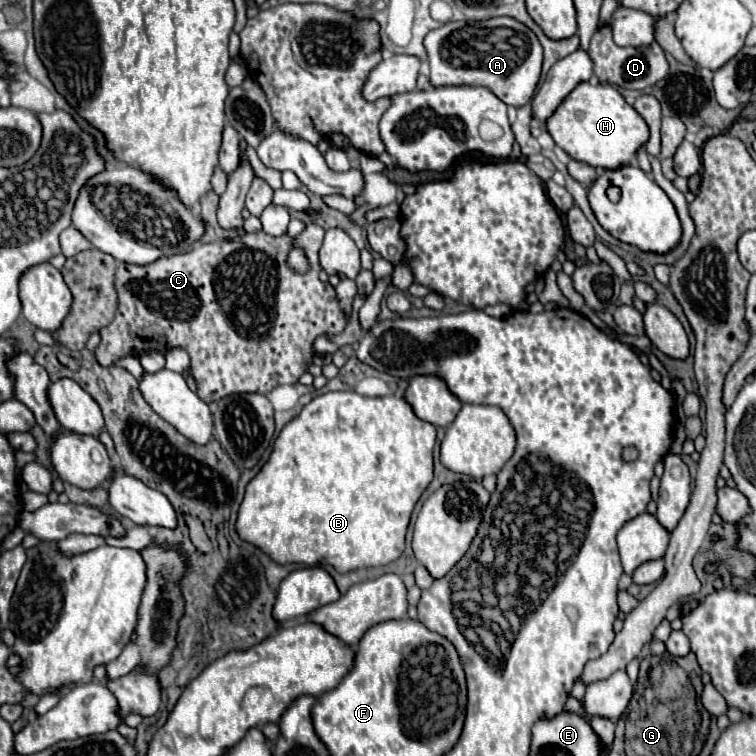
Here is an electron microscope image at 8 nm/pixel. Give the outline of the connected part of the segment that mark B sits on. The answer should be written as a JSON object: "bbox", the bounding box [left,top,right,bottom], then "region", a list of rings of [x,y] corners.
{"bbox":[235,375,461,573],"region":[[[433,375],[413,377],[409,381],[407,391],[405,391],[405,399],[403,397],[395,397],[395,395],[363,397],[363,395],[357,395],[355,391],[335,391],[335,393],[317,395],[313,401],[309,401],[303,407],[303,411],[295,419],[291,419],[283,427],[283,431],[279,433],[279,437],[273,443],[273,451],[271,451],[269,461],[247,483],[245,497],[243,497],[243,503],[239,507],[237,523],[235,523],[237,535],[243,541],[259,547],[263,553],[267,553],[279,565],[287,565],[287,563],[331,565],[339,573],[349,573],[349,571],[361,569],[361,567],[379,567],[379,565],[387,565],[387,563],[395,561],[405,549],[405,531],[407,531],[413,507],[419,501],[421,493],[427,489],[427,485],[433,479],[433,447],[435,447],[435,437],[437,437],[437,429],[435,427],[449,427],[453,423],[455,415],[459,413],[459,409],[461,409],[461,401],[453,393],[449,393],[447,385],[439,377],[433,377]]]}

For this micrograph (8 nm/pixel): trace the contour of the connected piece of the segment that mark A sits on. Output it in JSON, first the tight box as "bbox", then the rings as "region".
{"bbox":[425,17,543,107],"region":[[[493,17],[487,21],[451,21],[425,37],[429,55],[429,81],[433,87],[483,85],[503,103],[521,107],[531,101],[539,75],[543,49],[535,33],[513,17]]]}

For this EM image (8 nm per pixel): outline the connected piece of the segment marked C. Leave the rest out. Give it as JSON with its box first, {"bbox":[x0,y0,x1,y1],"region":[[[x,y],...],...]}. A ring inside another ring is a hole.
{"bbox":[95,225,347,403],"region":[[[307,225],[303,233],[299,233],[297,237],[287,237],[287,235],[281,235],[281,237],[271,237],[263,231],[257,231],[257,233],[249,233],[249,241],[245,241],[245,261],[243,261],[243,241],[241,239],[227,239],[227,241],[215,241],[215,243],[203,243],[203,245],[195,245],[191,251],[185,251],[183,255],[171,255],[167,259],[157,259],[155,263],[149,263],[149,265],[129,265],[129,263],[119,263],[119,269],[117,269],[117,281],[115,281],[115,287],[119,291],[119,309],[115,313],[115,319],[105,327],[101,329],[101,343],[99,347],[95,349],[95,357],[101,365],[113,365],[121,355],[131,355],[131,353],[143,353],[143,351],[159,351],[159,353],[167,353],[169,349],[173,347],[181,347],[189,353],[191,357],[191,369],[189,373],[193,375],[193,379],[197,381],[197,395],[205,401],[205,403],[215,403],[227,395],[233,395],[233,393],[269,393],[273,387],[279,385],[279,381],[283,385],[295,385],[299,381],[299,377],[305,373],[305,361],[313,357],[313,341],[315,337],[319,335],[335,335],[335,333],[341,333],[347,325],[347,317],[339,305],[339,299],[337,299],[337,293],[335,289],[331,287],[331,283],[325,283],[319,279],[319,273],[321,273],[321,265],[319,265],[319,249],[321,249],[321,243],[323,243],[323,227],[319,225]],[[293,245],[299,245],[303,249],[307,249],[307,257],[309,257],[309,263],[311,263],[311,269],[307,273],[295,273],[287,267],[285,259],[287,259],[287,253]]]}

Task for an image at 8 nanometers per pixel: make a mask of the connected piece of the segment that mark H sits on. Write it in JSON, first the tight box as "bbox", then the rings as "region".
{"bbox":[545,83,649,169],"region":[[[579,83],[571,91],[571,95],[567,95],[567,99],[563,99],[563,103],[555,109],[555,115],[545,121],[545,125],[553,141],[565,153],[591,167],[603,169],[617,169],[629,165],[637,149],[649,139],[649,127],[643,117],[609,83]]]}

